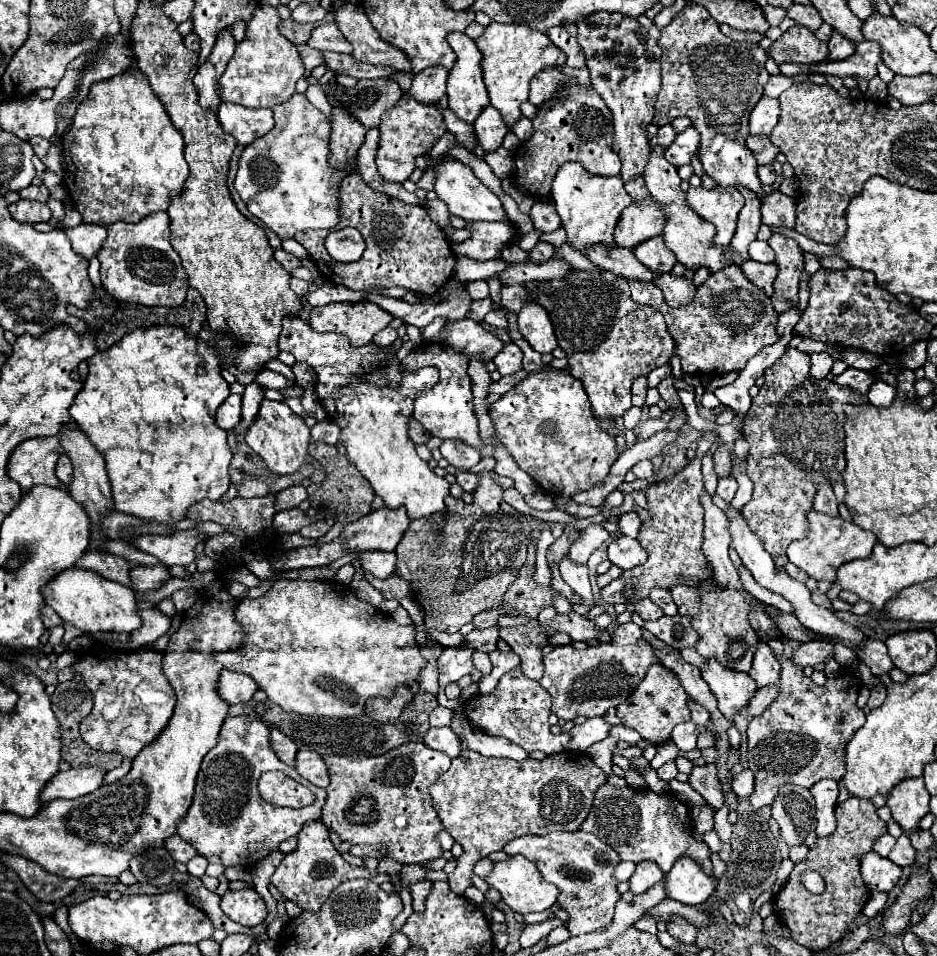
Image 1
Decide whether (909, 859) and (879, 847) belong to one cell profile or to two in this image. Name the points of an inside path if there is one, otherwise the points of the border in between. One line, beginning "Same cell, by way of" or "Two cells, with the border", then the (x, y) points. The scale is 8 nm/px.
Two cells, with the border (888, 858), (889, 853), (891, 853), (893, 847), (895, 846), (896, 838)

